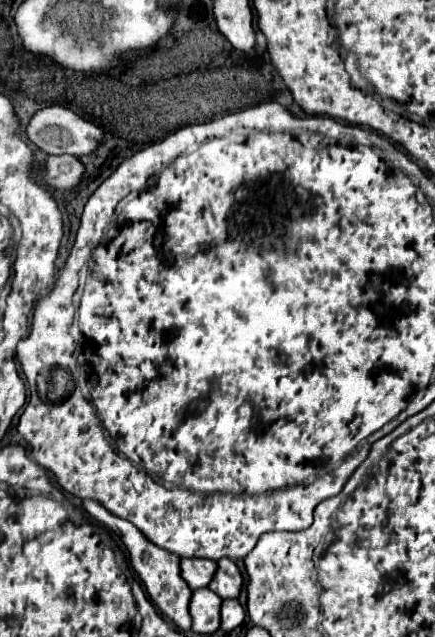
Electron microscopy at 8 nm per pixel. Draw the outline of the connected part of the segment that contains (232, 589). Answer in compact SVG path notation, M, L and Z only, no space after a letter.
M227 557L217 561L217 565L219 567L217 567L213 581L209 583L209 589L215 591L221 599L237 599L243 587L243 575L239 567Z

